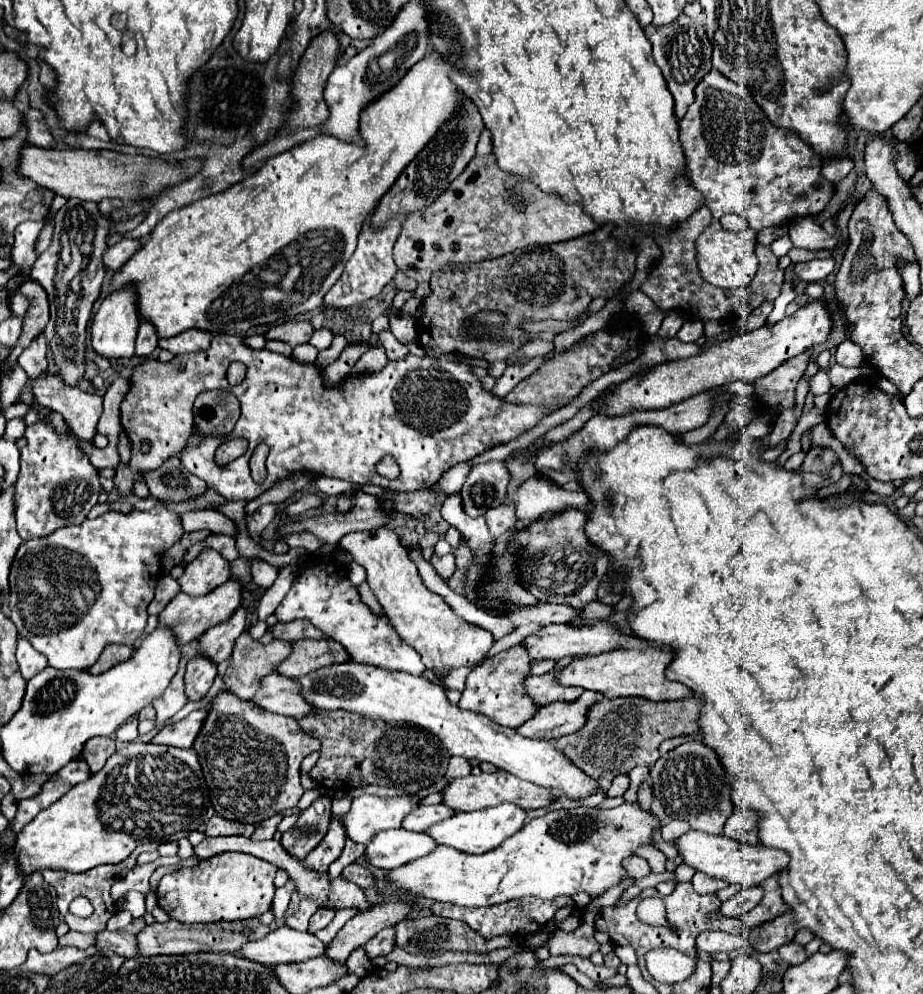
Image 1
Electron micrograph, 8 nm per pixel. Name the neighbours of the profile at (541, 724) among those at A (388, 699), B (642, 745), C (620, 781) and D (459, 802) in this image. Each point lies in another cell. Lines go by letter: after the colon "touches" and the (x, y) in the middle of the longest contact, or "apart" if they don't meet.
A: touches (532, 738)
B: touches (583, 724)
C: apart
D: apart

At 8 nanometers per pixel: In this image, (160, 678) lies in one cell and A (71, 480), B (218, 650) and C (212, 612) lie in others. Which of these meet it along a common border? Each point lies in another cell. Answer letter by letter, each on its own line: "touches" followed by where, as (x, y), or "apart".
A: apart
B: apart
C: touches (173, 633)

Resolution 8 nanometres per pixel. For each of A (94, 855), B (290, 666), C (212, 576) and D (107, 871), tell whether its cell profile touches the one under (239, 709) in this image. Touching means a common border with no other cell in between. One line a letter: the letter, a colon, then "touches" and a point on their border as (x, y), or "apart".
A: touches (200, 764)
B: apart
C: apart
D: apart

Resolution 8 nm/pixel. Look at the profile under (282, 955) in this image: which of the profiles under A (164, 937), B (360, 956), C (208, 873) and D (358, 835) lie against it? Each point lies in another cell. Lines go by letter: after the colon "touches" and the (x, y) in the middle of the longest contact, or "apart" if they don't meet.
A: touches (254, 940)
B: apart
C: apart
D: apart

